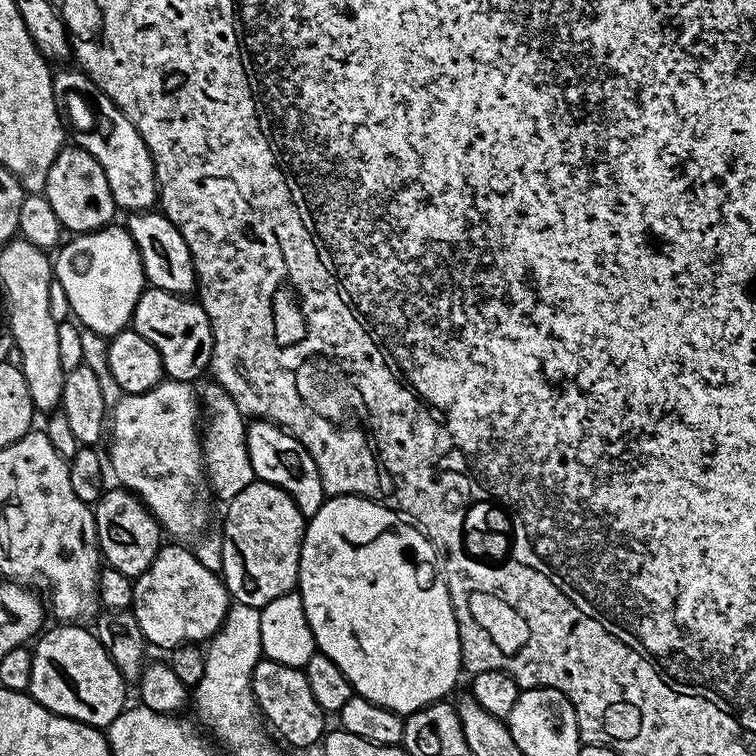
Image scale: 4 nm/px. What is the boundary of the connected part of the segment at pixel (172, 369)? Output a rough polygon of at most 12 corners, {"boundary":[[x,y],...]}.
{"boundary":[[145,287],[131,327],[167,379],[196,382],[212,327],[195,299]]}

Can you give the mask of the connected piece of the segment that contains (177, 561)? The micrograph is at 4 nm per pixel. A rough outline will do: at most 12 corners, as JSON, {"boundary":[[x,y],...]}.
{"boundary":[[168,542],[132,580],[149,645],[207,642],[228,589]]}

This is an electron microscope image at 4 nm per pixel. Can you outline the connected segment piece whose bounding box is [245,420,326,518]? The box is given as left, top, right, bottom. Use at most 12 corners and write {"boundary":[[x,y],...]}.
{"boundary":[[270,420],[245,442],[255,479],[289,492],[304,517],[326,499],[307,450]]}

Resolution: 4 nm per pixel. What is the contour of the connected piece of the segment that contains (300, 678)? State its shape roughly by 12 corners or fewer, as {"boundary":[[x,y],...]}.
{"boundary":[[262,658],[259,715],[296,748],[317,747],[326,713],[303,668]]}

